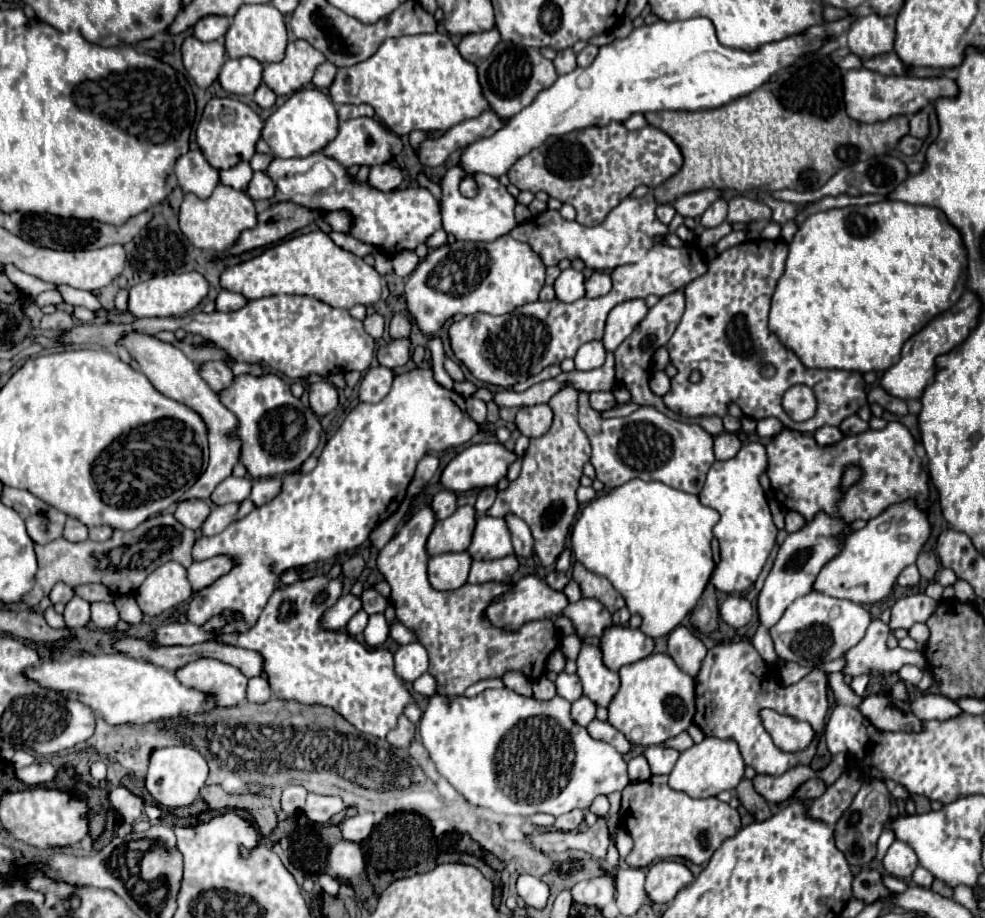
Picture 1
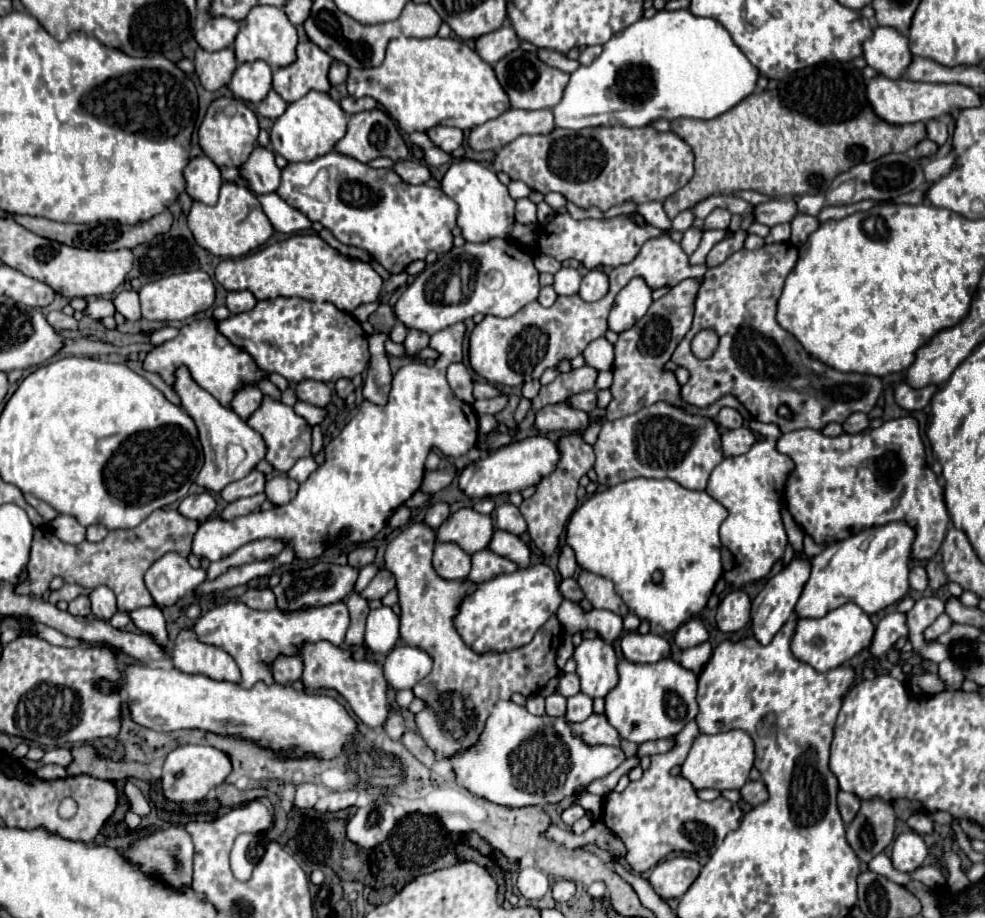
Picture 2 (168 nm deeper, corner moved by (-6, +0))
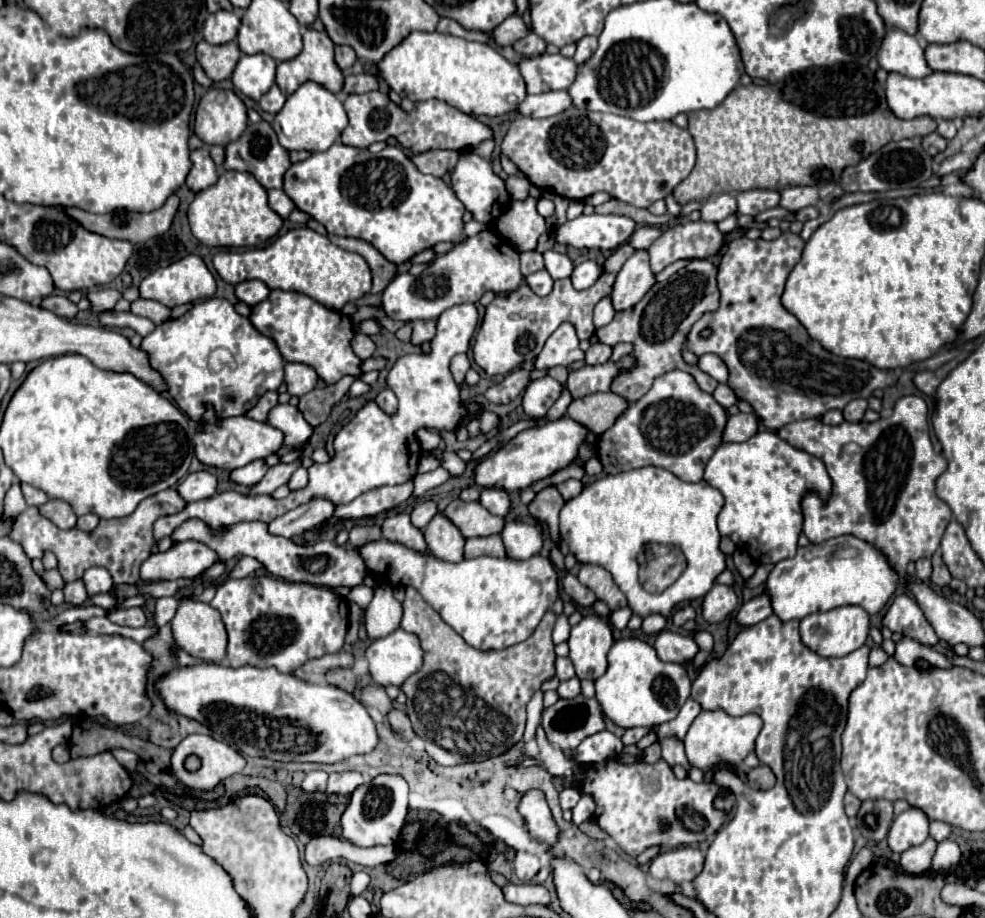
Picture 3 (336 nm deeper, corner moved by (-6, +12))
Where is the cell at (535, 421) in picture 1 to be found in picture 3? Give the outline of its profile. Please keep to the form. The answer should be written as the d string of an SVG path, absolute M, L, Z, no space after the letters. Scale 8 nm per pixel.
M613 392L591 394L591 396L585 396L585 398L571 400L565 416L569 416L571 420L583 424L585 428L593 430L599 436L617 420L617 416L627 406L629 404Z

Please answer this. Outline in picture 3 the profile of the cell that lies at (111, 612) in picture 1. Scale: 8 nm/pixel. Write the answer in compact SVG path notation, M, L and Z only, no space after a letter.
M101 566L89 568L89 570L83 574L83 582L85 582L85 588L87 588L89 596L101 594L101 592L109 592L109 590L113 588L111 574L109 574L105 568L101 568Z

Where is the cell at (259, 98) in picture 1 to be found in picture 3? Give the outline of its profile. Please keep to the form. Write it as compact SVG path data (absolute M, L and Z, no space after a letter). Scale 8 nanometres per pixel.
M273 84L273 86L269 88L269 92L263 94L261 100L259 100L259 106L261 106L265 112L271 112L271 114L277 114L277 112L283 108L283 104L285 104L285 94L279 90L277 84Z

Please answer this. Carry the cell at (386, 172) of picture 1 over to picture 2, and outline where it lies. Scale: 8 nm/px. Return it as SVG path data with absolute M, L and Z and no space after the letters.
M399 160L399 162L395 162L393 170L395 170L407 184L425 184L427 180L431 180L429 168L423 166L421 162Z

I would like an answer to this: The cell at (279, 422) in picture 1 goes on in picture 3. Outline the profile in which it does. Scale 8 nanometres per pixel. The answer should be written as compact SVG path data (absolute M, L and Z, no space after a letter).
M277 404L271 408L267 424L283 432L283 446L303 444L313 434L313 428L305 422L303 414L291 404Z

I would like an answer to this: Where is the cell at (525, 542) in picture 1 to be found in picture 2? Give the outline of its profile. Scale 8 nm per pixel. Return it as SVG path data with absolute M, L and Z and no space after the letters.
M505 502L495 508L495 520L497 520L499 530L507 530L515 536L521 536L527 530L527 524L525 524L519 508L513 506L511 502Z

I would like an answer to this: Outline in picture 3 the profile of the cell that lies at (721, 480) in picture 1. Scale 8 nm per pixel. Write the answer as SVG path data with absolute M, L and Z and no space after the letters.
M759 430L753 438L741 444L721 444L713 458L705 466L705 480L721 490L725 496L725 506L719 512L717 526L721 536L729 536L739 548L747 550L757 564L777 564L783 558L795 556L797 538L803 528L801 514L801 498L809 490L817 492L823 500L831 492L831 478L823 466L823 462L807 452L801 452L781 440L773 430Z

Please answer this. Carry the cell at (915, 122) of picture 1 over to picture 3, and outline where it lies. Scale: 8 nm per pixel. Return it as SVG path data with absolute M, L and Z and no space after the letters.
M939 118L939 120L937 120L937 132L939 132L943 138L951 140L951 138L955 136L957 128L955 128L953 120L943 120L943 118Z

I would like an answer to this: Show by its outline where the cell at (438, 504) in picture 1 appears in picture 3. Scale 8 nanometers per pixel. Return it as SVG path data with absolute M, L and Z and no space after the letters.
M433 500L421 502L421 504L417 504L415 510L411 512L411 522L413 522L417 528L423 530L423 528L431 522L431 518L433 518L437 512L439 512L439 510L437 510L437 504L435 504Z

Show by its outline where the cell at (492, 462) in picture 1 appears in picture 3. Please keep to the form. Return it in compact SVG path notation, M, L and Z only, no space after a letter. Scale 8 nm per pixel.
M563 416L561 420L553 420L543 424L541 428L529 428L519 432L515 438L505 442L499 450L487 454L481 462L477 462L473 470L473 480L481 488L503 488L503 490L521 490L531 486L535 480L547 478L553 472L569 466L581 442L585 442L585 426L575 420Z

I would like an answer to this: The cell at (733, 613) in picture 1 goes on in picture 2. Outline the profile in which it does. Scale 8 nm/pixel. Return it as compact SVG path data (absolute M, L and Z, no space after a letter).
M733 590L721 600L715 620L721 632L735 632L749 622L749 614L751 614L749 596L743 590Z

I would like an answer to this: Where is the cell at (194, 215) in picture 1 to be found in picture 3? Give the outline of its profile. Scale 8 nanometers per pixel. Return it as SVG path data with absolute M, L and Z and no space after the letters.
M227 170L219 176L217 184L199 192L189 204L189 224L193 236L207 246L225 246L225 248L251 248L259 246L265 240L273 238L283 220L267 204L265 188L249 172Z

